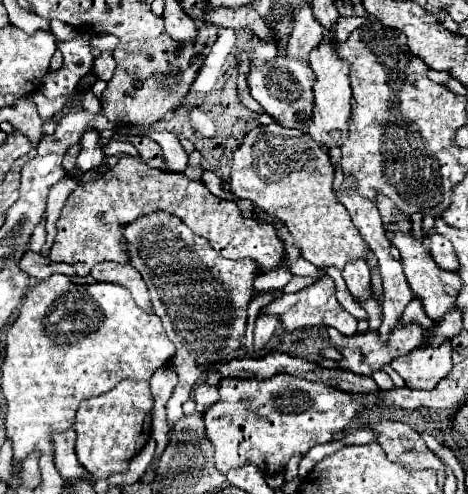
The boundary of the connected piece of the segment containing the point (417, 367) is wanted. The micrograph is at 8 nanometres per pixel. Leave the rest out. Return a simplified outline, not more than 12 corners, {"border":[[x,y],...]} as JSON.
{"border":[[452,346],[416,348],[392,362],[406,388],[434,390]]}

